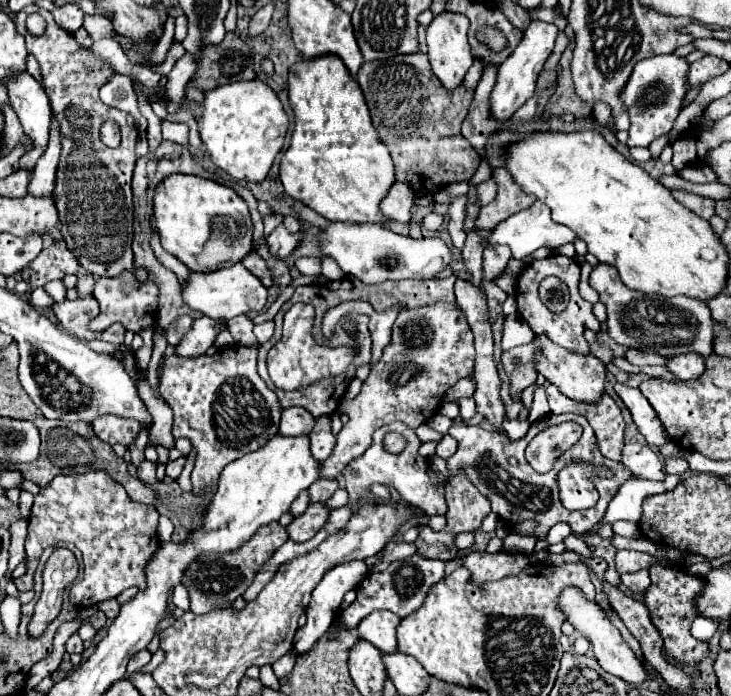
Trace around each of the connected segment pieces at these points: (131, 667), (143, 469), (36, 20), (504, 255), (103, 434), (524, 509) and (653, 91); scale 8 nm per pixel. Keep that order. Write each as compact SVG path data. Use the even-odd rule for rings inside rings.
M143 649L143 651L135 653L135 657L131 657L131 661L129 661L129 665L127 665L127 673L129 673L129 671L139 671L139 669L143 669L149 661L151 661L151 651L149 651L149 649Z
M143 461L139 467L137 467L137 475L139 475L139 479L143 481L143 483L147 483L147 485L157 485L157 477L155 477L155 463L151 463L151 461Z
M38 14L30 15L26 20L26 25L29 33L33 35L42 35L45 32L45 20Z
M507 247L499 249L485 249L483 251L483 279L495 279L507 265L511 251Z
M99 415L91 423L91 427L93 427L95 435L101 437L109 445L115 445L115 443L131 445L139 437L139 431L147 429L137 419L125 419L125 417L117 417L117 415Z
M549 413L547 417L543 417L541 421L535 421L531 423L531 429L527 431L527 435L519 441L507 441L503 435L495 433L495 431L487 431L483 427L473 427L473 425L465 425L461 417L455 417L453 419L453 425L449 429L449 435L453 439L457 439L459 443L459 449L457 453L447 459L447 465L449 465L449 473L455 475L459 469L465 469L467 475L471 477L473 485L491 499L491 507L493 511L511 527L515 525L517 521L523 521L523 519L535 519L537 521L537 527L535 527L535 537L545 537L547 531L559 523L559 521L565 521L571 525L573 533L587 533L605 513L609 501L613 499L613 495L617 493L617 489L629 481L629 479L637 479L635 473L631 473L629 467L625 467L623 463L619 461L609 461L607 457L601 455L599 447L597 447L597 437L589 425L589 421L583 417L583 415L575 415L575 413L561 413L561 415L555 415L555 413ZM563 421L575 421L583 427L583 435L581 439L569 447L563 455L557 457L557 463L555 467L549 471L549 473L537 473L525 459L525 447L529 445L529 441L543 429L551 427L551 425L559 425ZM513 455L517 457L519 461L519 467L511 467L507 463L507 457ZM571 457L577 457L577 459L583 459L583 461L593 461L597 465L605 465L605 467L611 467L615 471L615 477L611 481L607 479L599 479L597 481L597 491L599 491L599 501L595 507L591 509L585 509L585 511L569 511L563 507L563 503L559 501L559 489L555 485L555 477L559 473L559 467L565 465L565 459L571 459Z
M655 55L639 61L639 65L633 67L633 73L629 75L625 87L619 93L631 117L629 139L627 139L629 147L649 147L653 139L671 131L685 95L687 69L689 63L677 55Z

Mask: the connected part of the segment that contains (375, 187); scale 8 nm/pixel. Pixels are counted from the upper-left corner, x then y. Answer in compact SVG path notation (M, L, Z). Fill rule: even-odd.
M321 55L311 61L305 59L295 63L289 69L289 103L295 113L295 129L291 145L279 165L279 177L287 195L299 199L331 221L383 223L387 217L379 213L377 205L395 183L395 169L385 145L379 141L379 135L371 125L361 87L351 77L345 63L337 55Z

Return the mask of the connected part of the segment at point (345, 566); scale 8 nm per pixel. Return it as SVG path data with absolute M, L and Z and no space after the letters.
M349 561L349 563L341 563L341 565L335 565L333 569L329 569L323 579L317 583L317 587L313 589L313 595L311 595L311 603L307 607L307 625L297 629L295 633L295 643L293 643L293 649L301 655L301 653L307 653L309 649L313 649L313 645L319 641L319 637L323 637L327 633L327 629L331 627L333 619L335 619L335 613L343 601L343 595L351 589L355 589L355 585L359 585L359 581L367 575L369 567L365 565L365 561Z

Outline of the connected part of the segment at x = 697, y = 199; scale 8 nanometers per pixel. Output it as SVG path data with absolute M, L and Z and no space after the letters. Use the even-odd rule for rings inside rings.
M671 189L671 195L701 219L711 219L715 215L715 199L701 197L695 193L687 193L683 189Z

